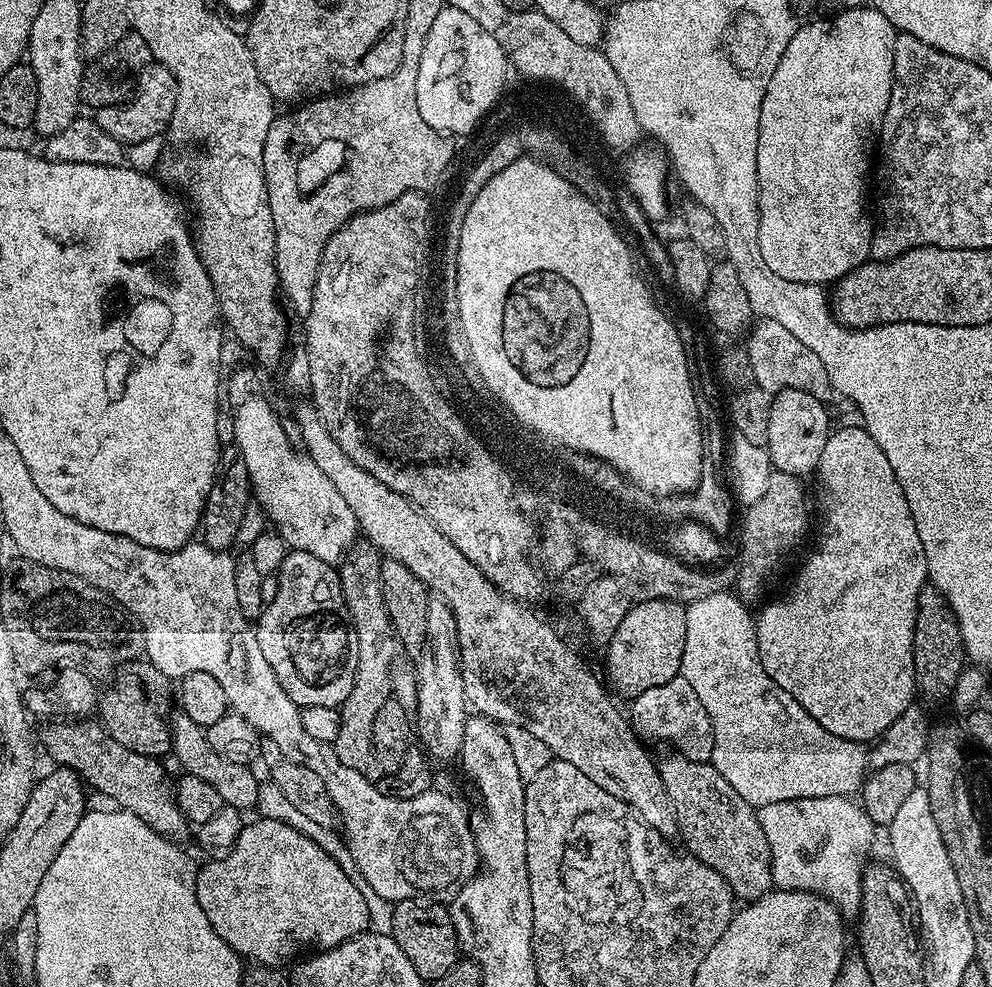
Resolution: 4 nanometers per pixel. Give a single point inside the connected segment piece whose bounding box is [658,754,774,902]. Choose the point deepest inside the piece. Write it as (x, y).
(719, 827)

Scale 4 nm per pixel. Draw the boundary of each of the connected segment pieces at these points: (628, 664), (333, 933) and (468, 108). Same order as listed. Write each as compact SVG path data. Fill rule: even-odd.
M647 600L629 607L626 618L609 638L604 672L617 697L635 698L653 686L662 686L680 675L682 650L686 650L686 607L674 600Z
M280 820L245 823L232 851L223 858L209 860L212 861L196 874L198 906L202 906L206 918L210 918L210 926L214 926L218 938L229 944L237 956L245 961L252 960L248 962L253 965L283 969L287 960L295 961L305 954L333 948L369 931L369 897L365 889L348 877L347 870L322 845Z
M445 6L438 14L438 18L434 18L434 26L430 26L426 34L422 58L418 62L416 97L418 114L422 114L422 122L426 122L426 126L438 130L441 134L470 131L492 107L494 109L497 107L508 72L510 73L508 58L504 55L502 46L498 46L496 39L486 34L486 30L482 30L482 26L478 26L478 22L470 18L470 14L462 14L462 10Z

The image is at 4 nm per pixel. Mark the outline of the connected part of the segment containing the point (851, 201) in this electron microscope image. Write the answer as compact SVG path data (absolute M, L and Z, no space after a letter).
M871 6L844 8L829 20L801 23L778 62L778 70L774 70L774 78L770 78L770 86L766 86L756 151L760 187L758 246L762 262L786 282L832 286L861 264L869 263L874 220L871 215L864 216L864 195L870 192L873 152L886 106L890 106L897 35L886 14Z

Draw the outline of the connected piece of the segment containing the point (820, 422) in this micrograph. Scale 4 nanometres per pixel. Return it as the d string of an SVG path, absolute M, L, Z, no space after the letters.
M787 388L772 396L767 449L775 471L801 478L815 473L830 431L828 412L824 407L825 401L814 398L814 394L806 394L804 390Z

